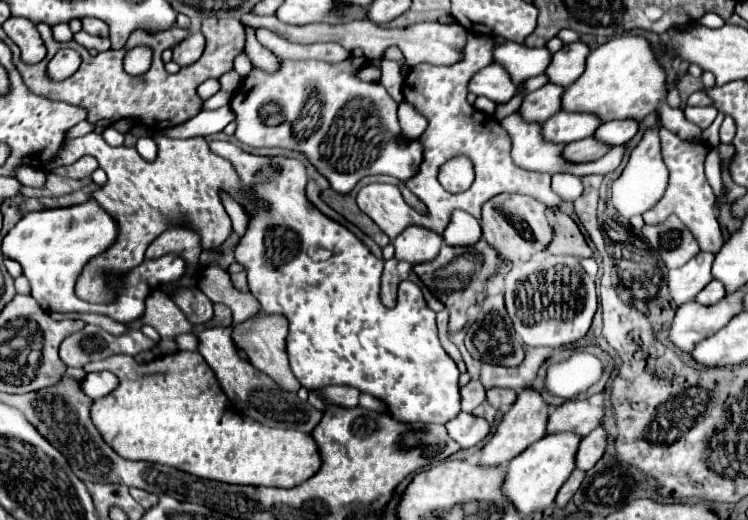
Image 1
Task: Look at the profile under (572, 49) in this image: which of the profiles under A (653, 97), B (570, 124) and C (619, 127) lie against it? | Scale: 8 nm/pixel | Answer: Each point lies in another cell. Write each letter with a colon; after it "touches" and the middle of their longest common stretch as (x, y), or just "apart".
A: touches (583, 72)
B: apart
C: apart

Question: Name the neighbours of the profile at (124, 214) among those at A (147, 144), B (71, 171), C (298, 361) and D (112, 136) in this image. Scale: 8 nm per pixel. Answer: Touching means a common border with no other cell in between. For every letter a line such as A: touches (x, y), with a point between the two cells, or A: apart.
A: touches (156, 151)
B: touches (78, 159)
C: touches (232, 168)
D: touches (110, 144)

